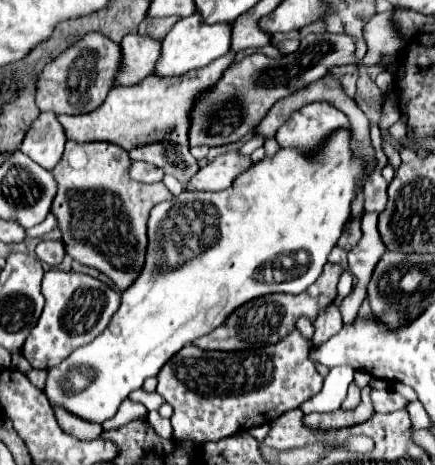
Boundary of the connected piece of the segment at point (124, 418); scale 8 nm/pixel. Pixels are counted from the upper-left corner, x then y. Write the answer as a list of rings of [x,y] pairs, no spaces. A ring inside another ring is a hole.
[[[123,400],[121,406],[119,406],[119,410],[117,410],[117,414],[115,414],[111,420],[103,422],[103,430],[107,430],[107,428],[115,428],[115,426],[121,426],[121,424],[129,422],[131,418],[143,418],[145,414],[147,414],[147,410],[145,410],[145,406],[143,406],[141,402]]]

